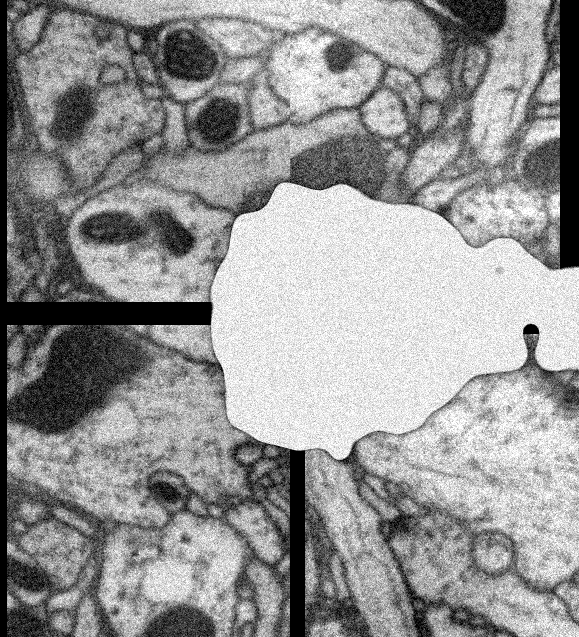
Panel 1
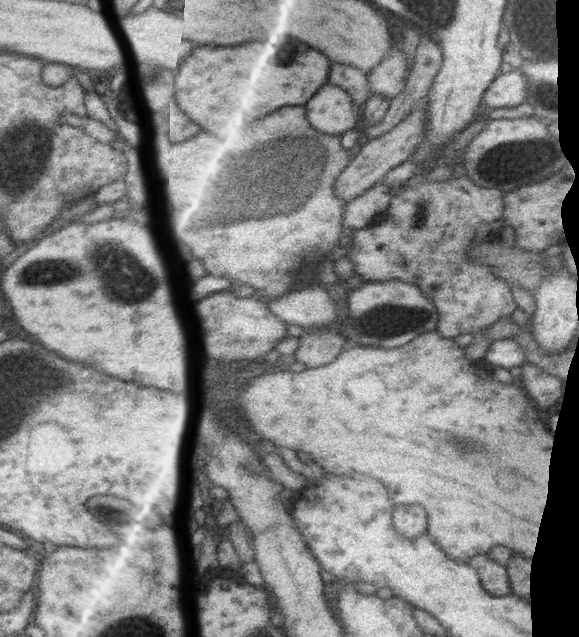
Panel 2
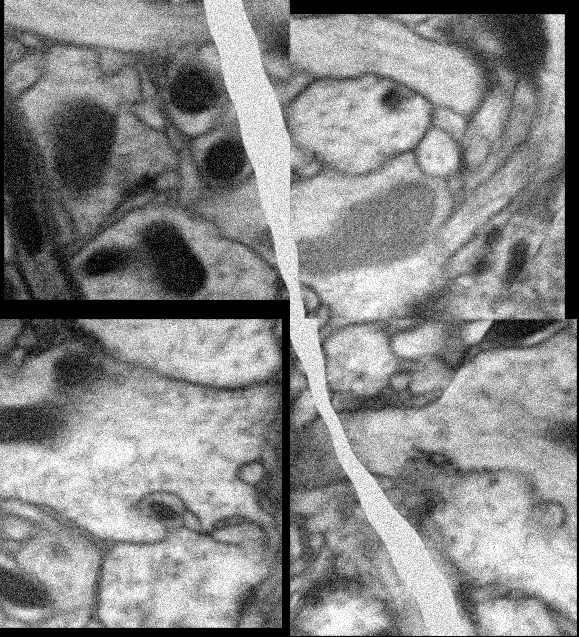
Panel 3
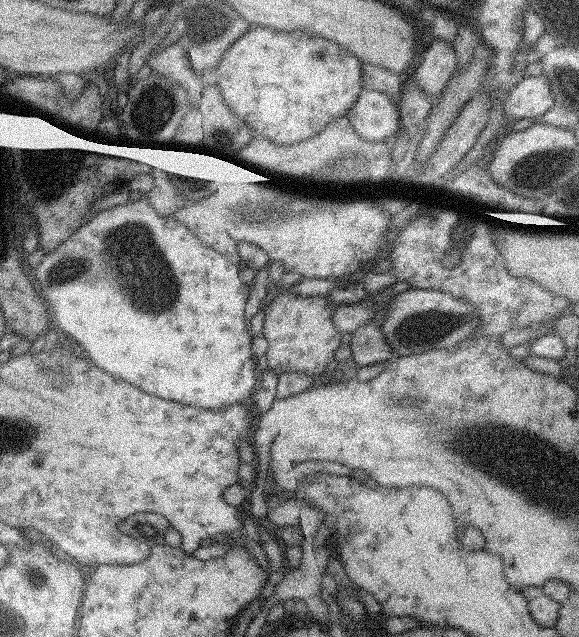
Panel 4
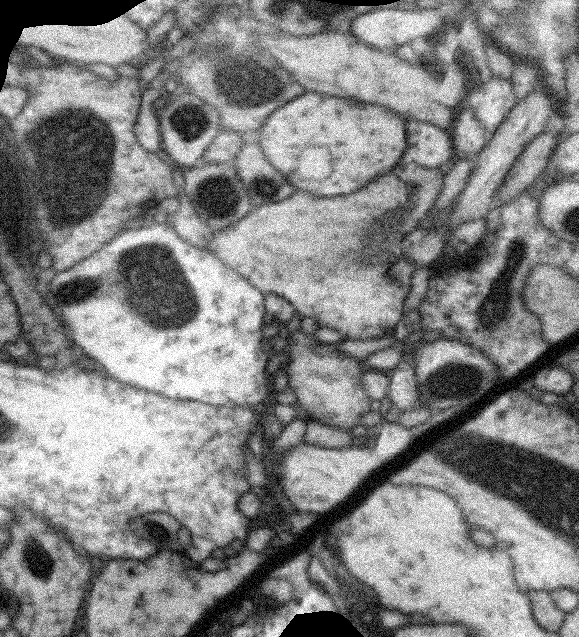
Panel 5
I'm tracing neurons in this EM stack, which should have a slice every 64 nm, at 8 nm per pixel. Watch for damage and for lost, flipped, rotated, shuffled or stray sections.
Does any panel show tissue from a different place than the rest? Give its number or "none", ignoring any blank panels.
none

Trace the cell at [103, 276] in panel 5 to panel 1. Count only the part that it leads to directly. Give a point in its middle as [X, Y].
[164, 253]

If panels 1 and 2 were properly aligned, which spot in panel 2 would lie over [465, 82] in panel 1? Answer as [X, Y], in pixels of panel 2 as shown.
[416, 82]

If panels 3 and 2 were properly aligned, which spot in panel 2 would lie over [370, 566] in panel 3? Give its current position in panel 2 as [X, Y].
[255, 553]

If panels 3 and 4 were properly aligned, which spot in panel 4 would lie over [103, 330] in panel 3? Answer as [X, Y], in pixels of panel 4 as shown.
[87, 333]

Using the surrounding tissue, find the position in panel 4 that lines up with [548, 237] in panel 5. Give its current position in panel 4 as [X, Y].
[495, 193]

